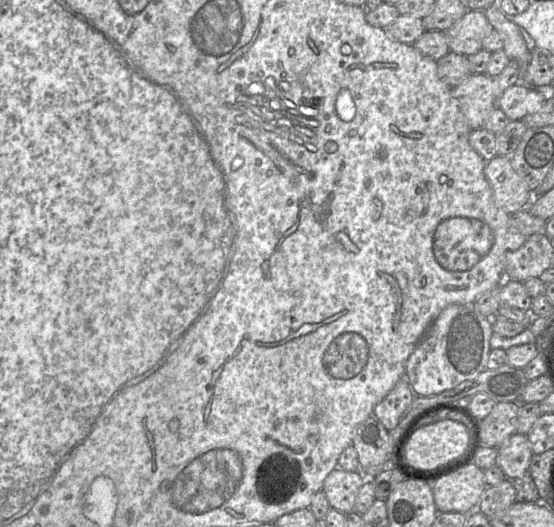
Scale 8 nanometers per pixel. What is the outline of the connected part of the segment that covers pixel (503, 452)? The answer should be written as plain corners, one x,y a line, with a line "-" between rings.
515,432
497,450
497,465
506,478
515,479
528,471
533,452
527,435

